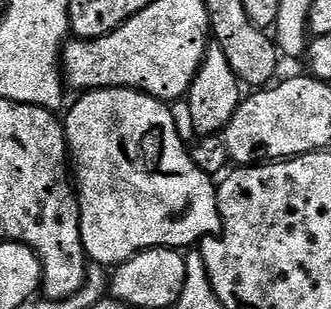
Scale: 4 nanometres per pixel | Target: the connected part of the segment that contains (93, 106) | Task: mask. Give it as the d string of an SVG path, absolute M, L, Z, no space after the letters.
M100 87L98 91L88 91L80 94L78 98L79 100L72 105L67 119L65 115L65 134L67 136L69 167L73 172L73 183L77 188L79 200L81 241L87 251L87 258L92 264L104 263L105 266L114 268L116 265L130 261L139 252L152 251L155 247L187 249L220 230L219 193L216 180L210 175L201 173L201 169L197 169L197 165L193 165L188 144L186 142L183 144L183 139L179 136L179 127L175 124L175 115L167 108L170 106L164 100L155 99L144 91L134 91L132 87Z

